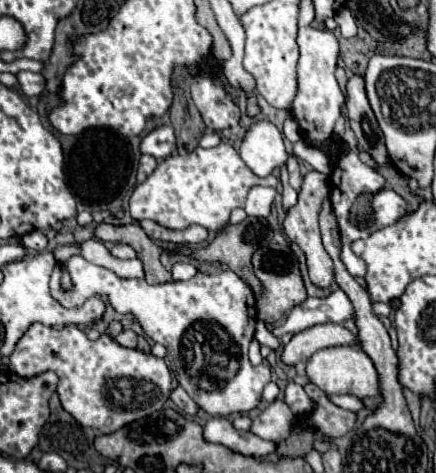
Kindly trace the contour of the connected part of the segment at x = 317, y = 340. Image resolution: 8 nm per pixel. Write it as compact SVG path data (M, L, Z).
M319 324L313 328L307 328L299 334L293 334L291 342L283 346L281 350L281 362L287 366L293 366L297 362L309 360L317 350L329 348L329 346L355 346L357 336L351 334L341 324Z

